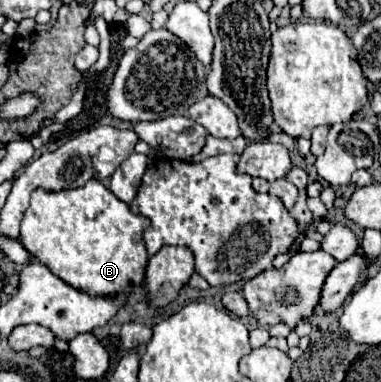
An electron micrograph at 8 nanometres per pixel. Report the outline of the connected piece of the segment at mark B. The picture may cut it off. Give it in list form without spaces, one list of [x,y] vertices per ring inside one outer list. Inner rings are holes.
[[[89,180],[83,188],[45,192],[35,190],[31,196],[31,206],[21,220],[21,244],[49,270],[59,276],[69,286],[99,298],[111,298],[121,294],[129,284],[143,286],[147,250],[143,242],[143,230],[149,226],[149,218],[133,214],[125,202],[121,202],[111,190],[107,190],[99,180]]]

